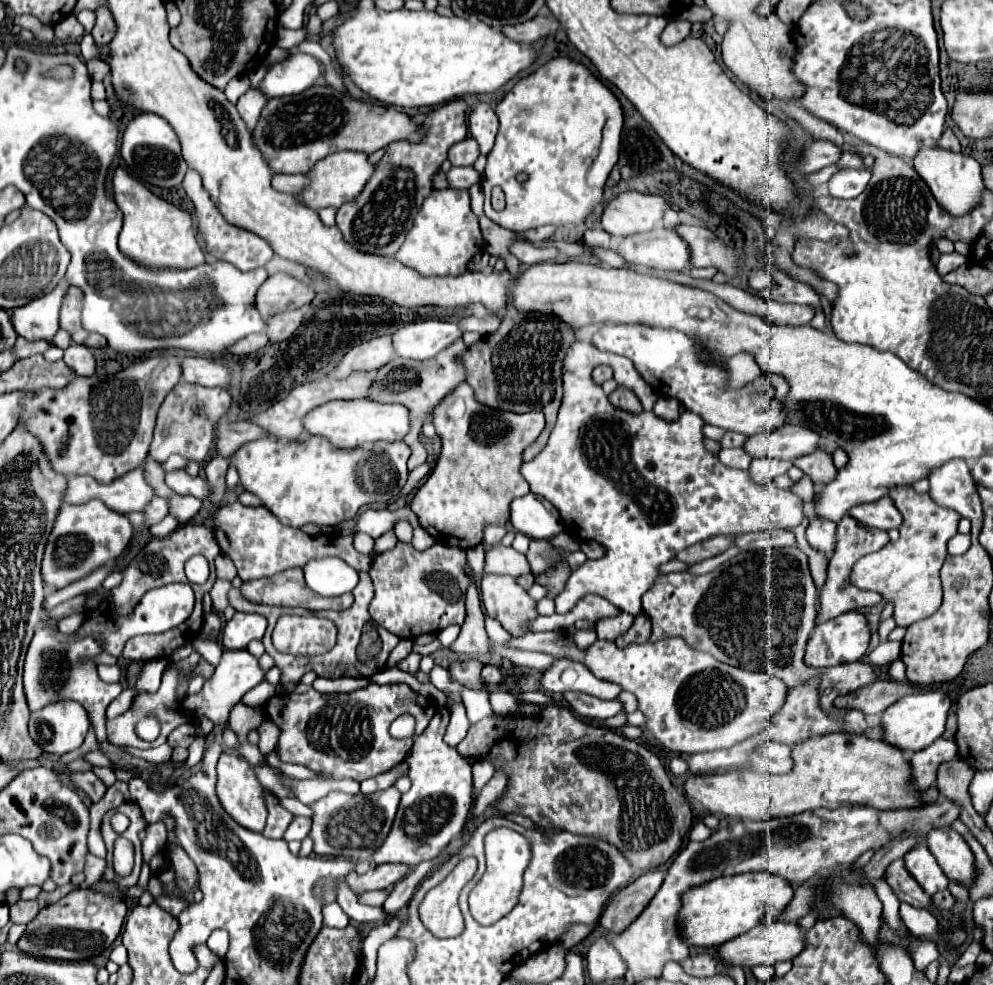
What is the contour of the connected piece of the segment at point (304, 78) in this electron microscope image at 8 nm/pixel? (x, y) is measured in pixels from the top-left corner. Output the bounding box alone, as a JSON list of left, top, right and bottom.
[259,52,321,98]

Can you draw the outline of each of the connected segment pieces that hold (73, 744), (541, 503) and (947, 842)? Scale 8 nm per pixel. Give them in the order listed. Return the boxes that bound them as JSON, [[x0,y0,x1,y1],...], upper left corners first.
[[29,700,89,754],[509,494,563,540],[925,826,975,886]]

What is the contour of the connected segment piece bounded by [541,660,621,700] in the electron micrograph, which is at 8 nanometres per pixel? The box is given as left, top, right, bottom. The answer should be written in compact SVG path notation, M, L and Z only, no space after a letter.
M557 660L541 678L543 690L551 694L563 694L569 690L579 690L603 700L616 699L621 694L621 686L613 682L599 680L583 664L573 660Z

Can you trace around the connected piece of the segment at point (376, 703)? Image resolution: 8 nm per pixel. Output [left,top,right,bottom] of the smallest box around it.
[263,682,437,782]

